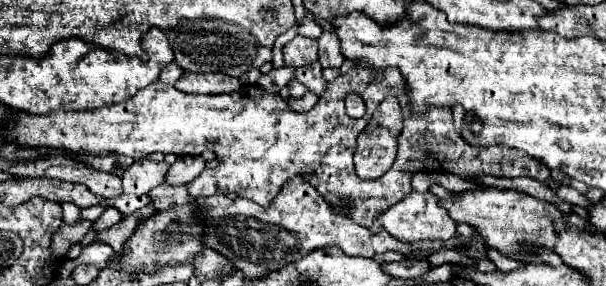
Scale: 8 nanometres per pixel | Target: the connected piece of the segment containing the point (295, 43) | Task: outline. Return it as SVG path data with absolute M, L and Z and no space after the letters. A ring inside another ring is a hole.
M295 36L288 42L282 50L283 66L305 66L315 60L317 52L317 40L305 38L305 36Z

